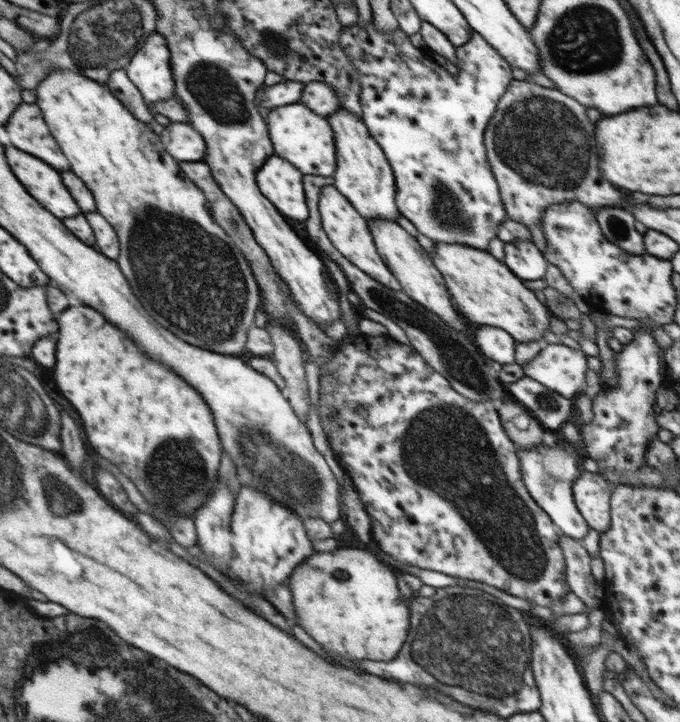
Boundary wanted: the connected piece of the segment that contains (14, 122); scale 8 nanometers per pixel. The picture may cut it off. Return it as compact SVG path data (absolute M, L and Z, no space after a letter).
M38 105L18 106L18 114L14 114L14 118L10 118L10 124L6 124L6 132L12 146L18 146L28 154L38 154L42 162L50 162L50 166L54 166L56 170L70 170L66 156L60 152L48 126L44 124L44 116Z

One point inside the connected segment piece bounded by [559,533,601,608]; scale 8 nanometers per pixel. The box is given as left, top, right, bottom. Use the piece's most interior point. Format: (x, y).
(579, 578)

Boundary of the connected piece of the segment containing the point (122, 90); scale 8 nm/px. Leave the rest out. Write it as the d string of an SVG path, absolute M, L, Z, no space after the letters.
M120 68L113 70L109 75L110 78L107 80L106 84L113 92L114 96L117 96L122 104L125 104L138 119L141 119L144 123L150 124L155 117L155 112L144 104L144 100L138 88L136 88L134 83L128 78L125 69Z

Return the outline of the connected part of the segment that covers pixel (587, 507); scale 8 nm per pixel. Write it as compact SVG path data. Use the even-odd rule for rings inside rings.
M585 472L573 482L573 495L580 515L600 534L611 525L610 500L617 486L610 484L602 474Z

